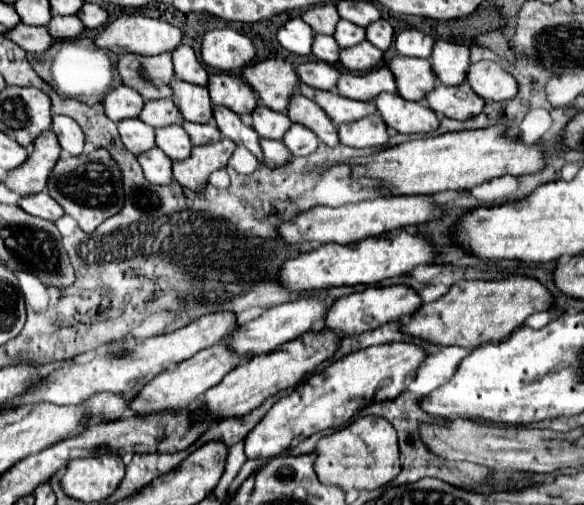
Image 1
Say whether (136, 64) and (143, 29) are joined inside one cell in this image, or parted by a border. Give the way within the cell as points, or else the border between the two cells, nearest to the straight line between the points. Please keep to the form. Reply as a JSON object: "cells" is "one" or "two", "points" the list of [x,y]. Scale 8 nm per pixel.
{"cells":"two","points":[[119,55],[125,53],[136,53],[139,55],[160,55],[161,53],[172,52]]}

